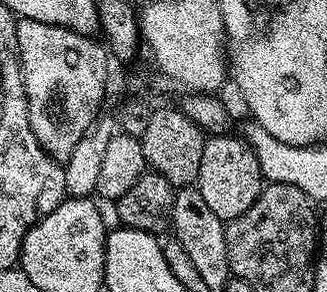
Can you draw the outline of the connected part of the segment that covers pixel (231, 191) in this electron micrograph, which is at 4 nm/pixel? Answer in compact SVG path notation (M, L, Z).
M212 135L205 140L202 167L198 171L195 188L199 189L202 199L206 199L210 211L214 211L220 221L227 223L242 215L242 211L250 211L250 203L258 199L266 180L248 141L240 135L224 136L228 135Z

